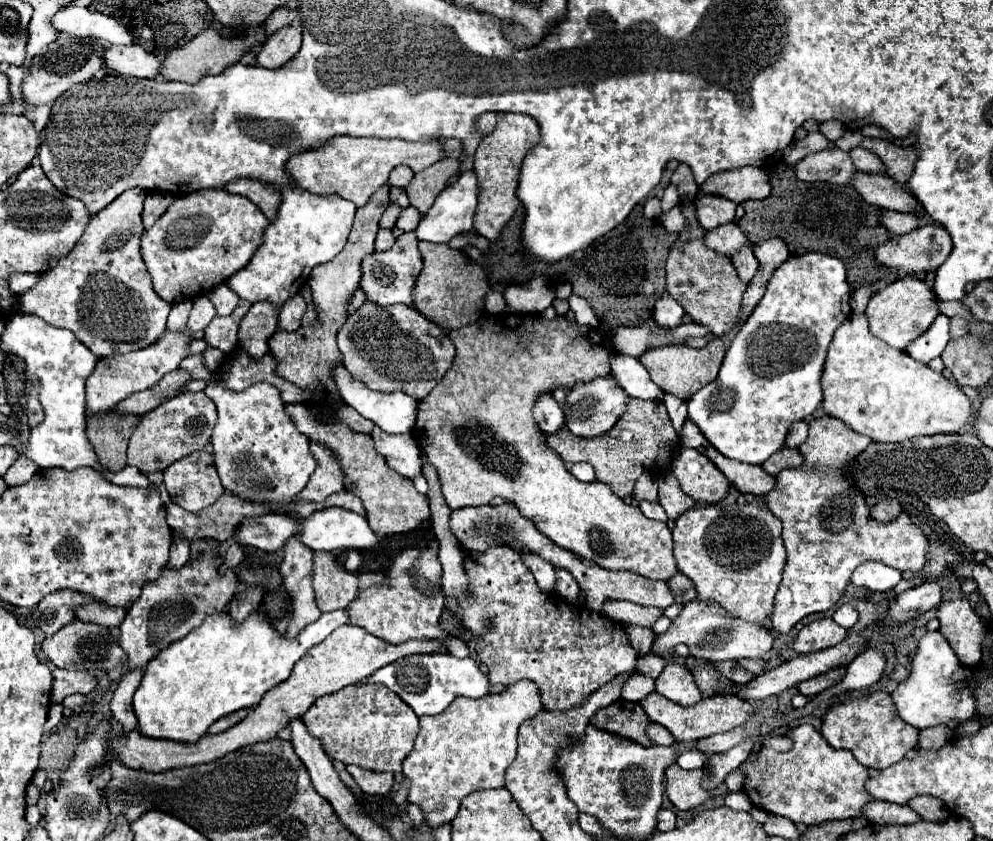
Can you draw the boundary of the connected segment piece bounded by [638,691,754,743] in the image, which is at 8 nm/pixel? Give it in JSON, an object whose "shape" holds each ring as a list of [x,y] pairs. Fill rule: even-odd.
{"shape":[[[648,693],[642,701],[638,701],[642,705],[642,709],[646,711],[646,715],[664,725],[674,739],[680,741],[698,741],[702,737],[710,737],[714,733],[726,733],[734,727],[742,727],[742,723],[748,723],[750,717],[754,715],[754,709],[750,703],[746,703],[744,699],[738,699],[734,695],[712,695],[712,697],[704,697],[700,699],[696,705],[692,707],[682,707],[666,697],[662,697],[660,693]]]}

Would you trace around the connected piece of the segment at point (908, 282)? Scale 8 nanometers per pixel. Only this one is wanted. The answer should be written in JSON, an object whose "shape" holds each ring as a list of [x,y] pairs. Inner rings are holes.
{"shape":[[[904,275],[896,279],[892,285],[884,287],[878,291],[868,307],[868,321],[870,321],[870,331],[872,335],[880,337],[894,349],[906,349],[910,341],[914,341],[918,335],[922,335],[938,315],[938,299],[934,291],[916,275]]]}

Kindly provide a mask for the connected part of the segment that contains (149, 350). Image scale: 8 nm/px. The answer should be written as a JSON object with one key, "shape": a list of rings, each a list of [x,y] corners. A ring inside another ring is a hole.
{"shape":[[[166,331],[162,335],[162,339],[158,339],[158,343],[154,343],[150,347],[144,347],[140,351],[132,351],[126,355],[114,355],[114,357],[98,359],[98,367],[94,367],[94,371],[86,379],[86,405],[88,405],[88,409],[92,413],[112,409],[114,405],[118,405],[128,395],[152,387],[166,373],[178,369],[178,363],[186,357],[186,345],[190,339],[192,337],[186,333]]]}

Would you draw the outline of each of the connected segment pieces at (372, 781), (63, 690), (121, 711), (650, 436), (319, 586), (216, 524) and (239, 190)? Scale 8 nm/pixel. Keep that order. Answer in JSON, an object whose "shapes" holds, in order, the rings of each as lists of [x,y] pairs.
{"shapes":[[[[366,771],[366,789],[368,791],[382,791],[382,795],[388,795],[394,785],[394,773],[374,773]]],[[[54,669],[52,671],[54,685],[52,685],[52,703],[62,703],[64,697],[74,693],[88,695],[96,687],[96,679],[86,671],[66,671]]],[[[134,669],[134,671],[128,671],[116,691],[114,691],[114,697],[112,697],[112,703],[110,703],[110,709],[112,709],[112,717],[122,725],[122,733],[128,735],[130,731],[134,731],[138,725],[136,725],[136,717],[134,717],[134,711],[132,711],[132,695],[136,691],[136,687],[140,685],[140,679],[142,679],[142,669]]],[[[632,399],[626,405],[624,415],[618,419],[618,423],[598,435],[598,437],[574,437],[574,435],[564,435],[562,439],[548,439],[548,445],[554,447],[554,451],[560,453],[564,463],[578,463],[586,461],[594,467],[596,479],[602,483],[608,483],[610,489],[618,497],[632,495],[634,491],[634,481],[642,473],[658,473],[658,467],[654,463],[654,455],[658,445],[672,443],[676,441],[676,431],[672,427],[672,421],[668,419],[668,411],[662,401],[642,401],[642,399]]],[[[314,553],[314,593],[322,613],[346,609],[346,605],[358,595],[358,579],[336,563],[332,553]]],[[[224,493],[216,503],[212,503],[210,507],[206,507],[206,511],[198,511],[198,513],[188,513],[182,507],[178,507],[176,503],[166,505],[166,521],[170,523],[170,527],[180,533],[180,537],[184,539],[206,539],[212,537],[220,543],[224,543],[226,539],[232,537],[232,531],[236,529],[236,525],[240,523],[240,519],[246,519],[250,515],[266,515],[266,513],[276,513],[276,509],[262,505],[262,503],[248,503],[248,501],[238,501],[236,497],[230,497],[230,493]]],[[[240,179],[240,181],[232,181],[230,185],[226,186],[226,189],[230,193],[248,197],[254,205],[258,205],[266,217],[274,219],[274,215],[276,215],[274,211],[278,209],[280,195],[272,187],[266,187],[258,181],[250,181],[250,179]]]]}

